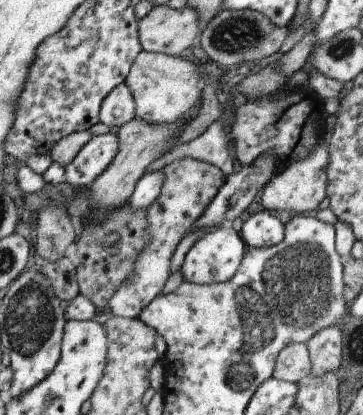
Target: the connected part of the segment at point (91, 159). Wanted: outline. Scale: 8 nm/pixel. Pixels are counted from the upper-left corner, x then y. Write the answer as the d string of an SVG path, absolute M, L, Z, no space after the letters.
M115 132L93 136L64 168L64 180L72 185L89 186L109 166L117 151Z

